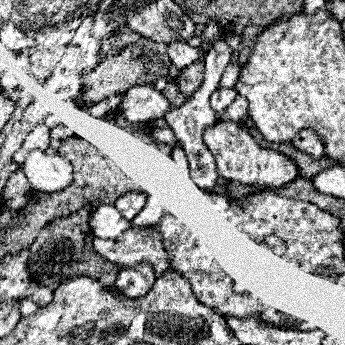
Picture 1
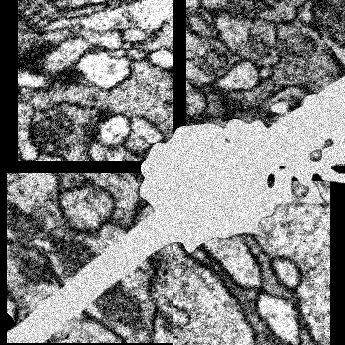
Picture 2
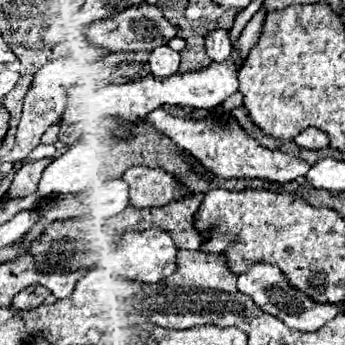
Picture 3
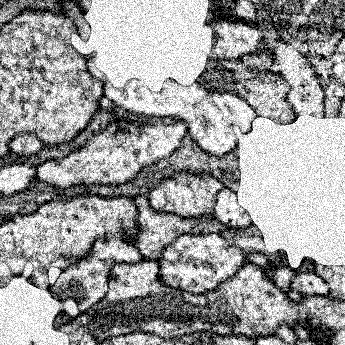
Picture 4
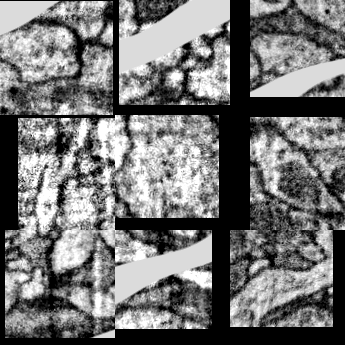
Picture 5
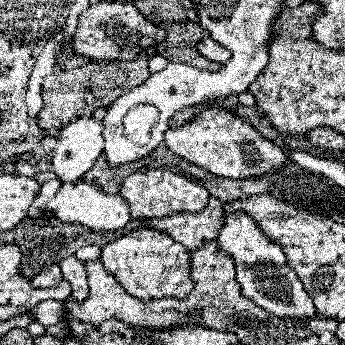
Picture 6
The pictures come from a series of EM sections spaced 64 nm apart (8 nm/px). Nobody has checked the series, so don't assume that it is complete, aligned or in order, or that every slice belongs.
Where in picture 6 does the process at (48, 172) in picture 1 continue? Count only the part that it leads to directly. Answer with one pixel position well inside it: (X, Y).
(81, 143)

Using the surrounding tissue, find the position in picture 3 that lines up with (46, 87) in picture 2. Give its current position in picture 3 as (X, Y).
(27, 227)

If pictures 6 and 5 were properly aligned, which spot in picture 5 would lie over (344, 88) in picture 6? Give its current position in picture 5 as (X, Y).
(210, 176)

